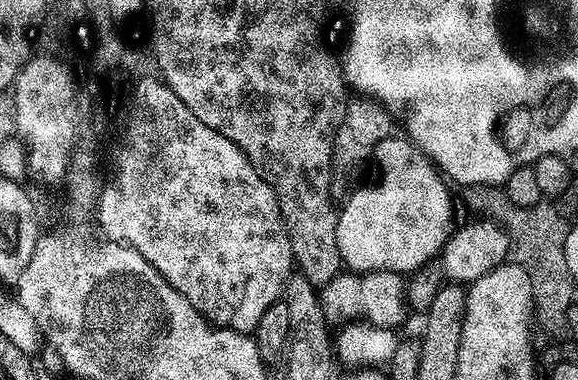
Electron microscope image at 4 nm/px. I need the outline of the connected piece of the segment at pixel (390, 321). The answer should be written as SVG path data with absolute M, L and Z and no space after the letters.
M341 271L336 274L335 279L319 290L321 309L326 321L336 327L345 323L367 323L378 329L395 330L396 325L403 323L404 313L406 314L404 286L401 274L390 271L377 273Z

